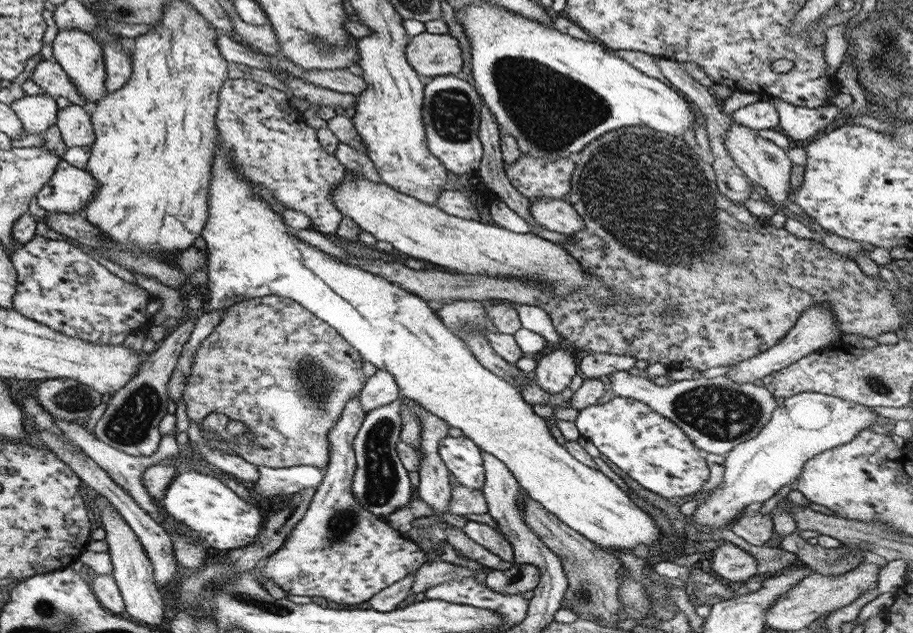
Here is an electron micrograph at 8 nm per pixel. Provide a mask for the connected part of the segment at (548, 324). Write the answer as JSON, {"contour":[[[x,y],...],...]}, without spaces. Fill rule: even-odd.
{"contour":[[[491,299],[483,303],[485,306],[487,304],[510,304],[518,312],[522,328],[540,334],[540,336],[543,336],[548,342],[552,342],[552,344],[559,344],[560,340],[562,340],[562,336],[560,336],[560,333],[556,331],[552,324],[549,314],[543,308],[513,303],[504,299]]]}

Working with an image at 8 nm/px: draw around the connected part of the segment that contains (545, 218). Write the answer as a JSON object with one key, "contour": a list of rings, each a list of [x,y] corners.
{"contour":[[[538,197],[530,203],[532,218],[543,228],[567,236],[584,229],[584,220],[574,206],[563,198]]]}

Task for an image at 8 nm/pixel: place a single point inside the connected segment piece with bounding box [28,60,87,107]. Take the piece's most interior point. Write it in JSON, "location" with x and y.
{"location":[49,75]}

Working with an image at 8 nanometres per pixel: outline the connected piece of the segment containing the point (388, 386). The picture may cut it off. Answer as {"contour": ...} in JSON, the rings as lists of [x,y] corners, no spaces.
{"contour":[[[377,370],[376,374],[367,377],[362,390],[359,392],[358,402],[364,414],[376,410],[386,404],[400,399],[400,390],[394,376],[386,370]]]}

